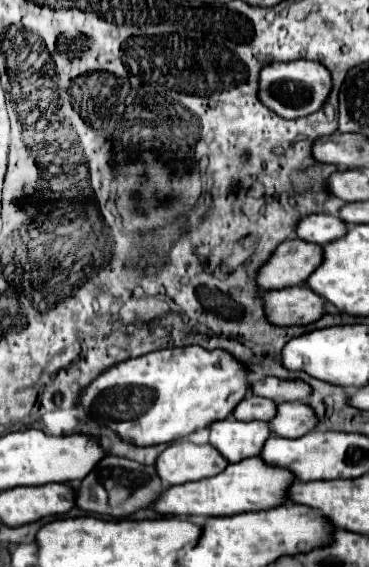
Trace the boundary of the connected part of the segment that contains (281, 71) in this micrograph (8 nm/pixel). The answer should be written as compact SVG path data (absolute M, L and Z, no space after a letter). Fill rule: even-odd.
M297 59L297 61L289 61L289 63L271 63L271 65L263 67L263 71L261 71L259 99L261 99L261 103L265 103L265 107L275 111L277 115L281 115L285 119L299 119L299 117L307 117L307 115L319 111L323 107L323 103L327 101L331 87L333 87L331 73L319 61Z

